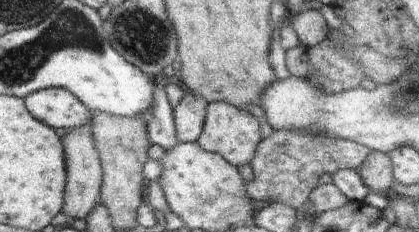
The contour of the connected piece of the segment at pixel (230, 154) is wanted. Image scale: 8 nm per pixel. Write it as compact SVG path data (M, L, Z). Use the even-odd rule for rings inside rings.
M223 101L210 102L206 109L204 127L198 145L202 149L219 154L234 167L249 164L255 156L259 141L262 139L257 116Z

